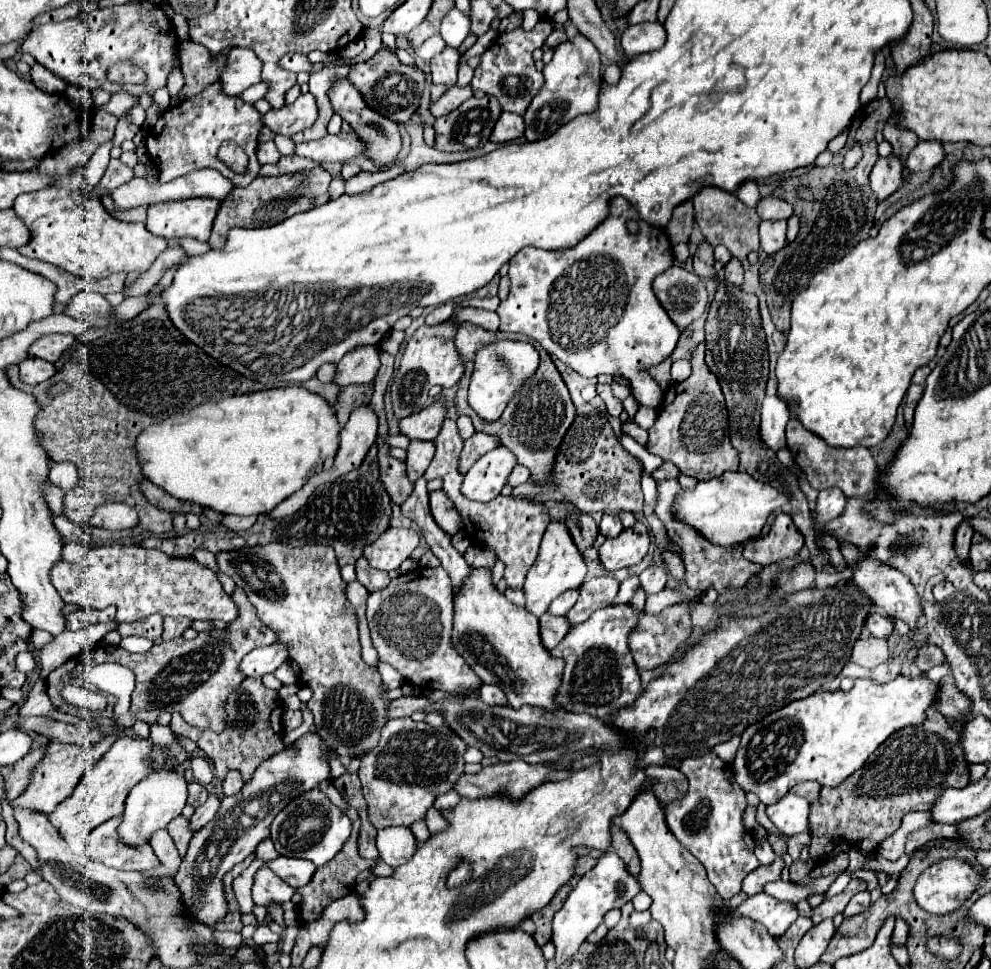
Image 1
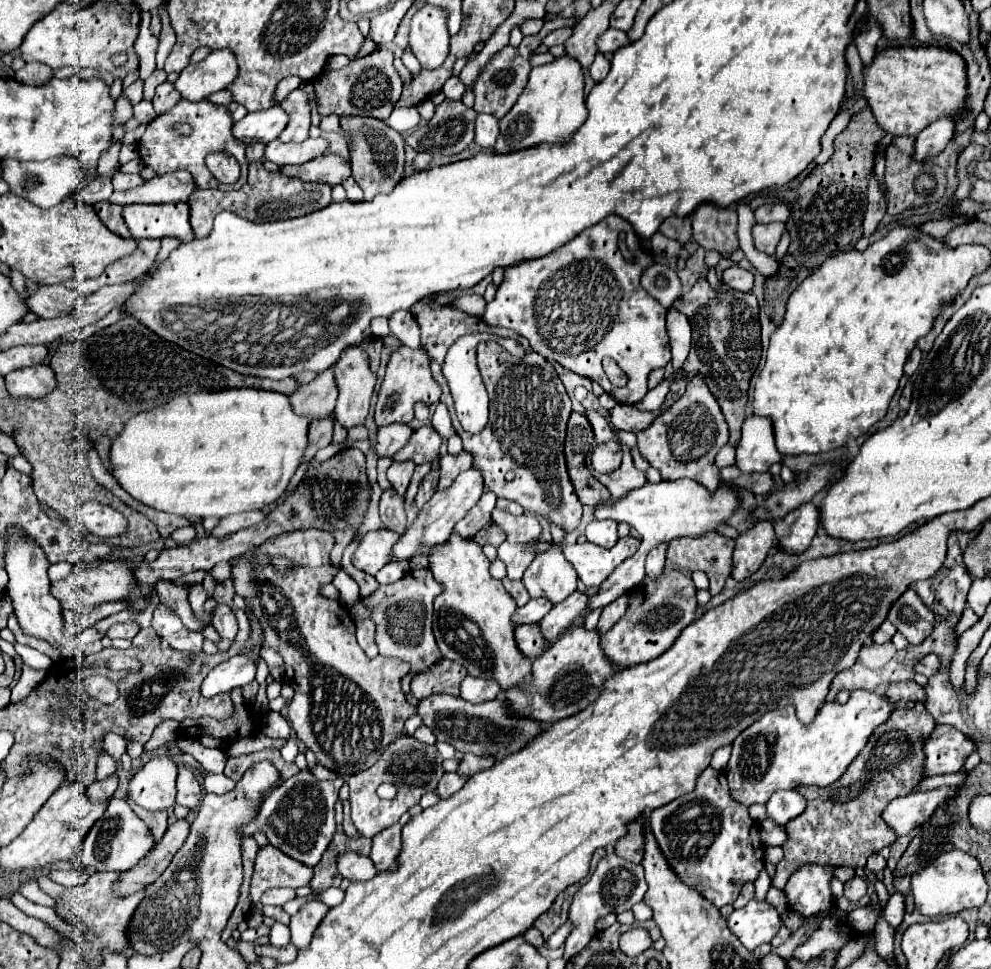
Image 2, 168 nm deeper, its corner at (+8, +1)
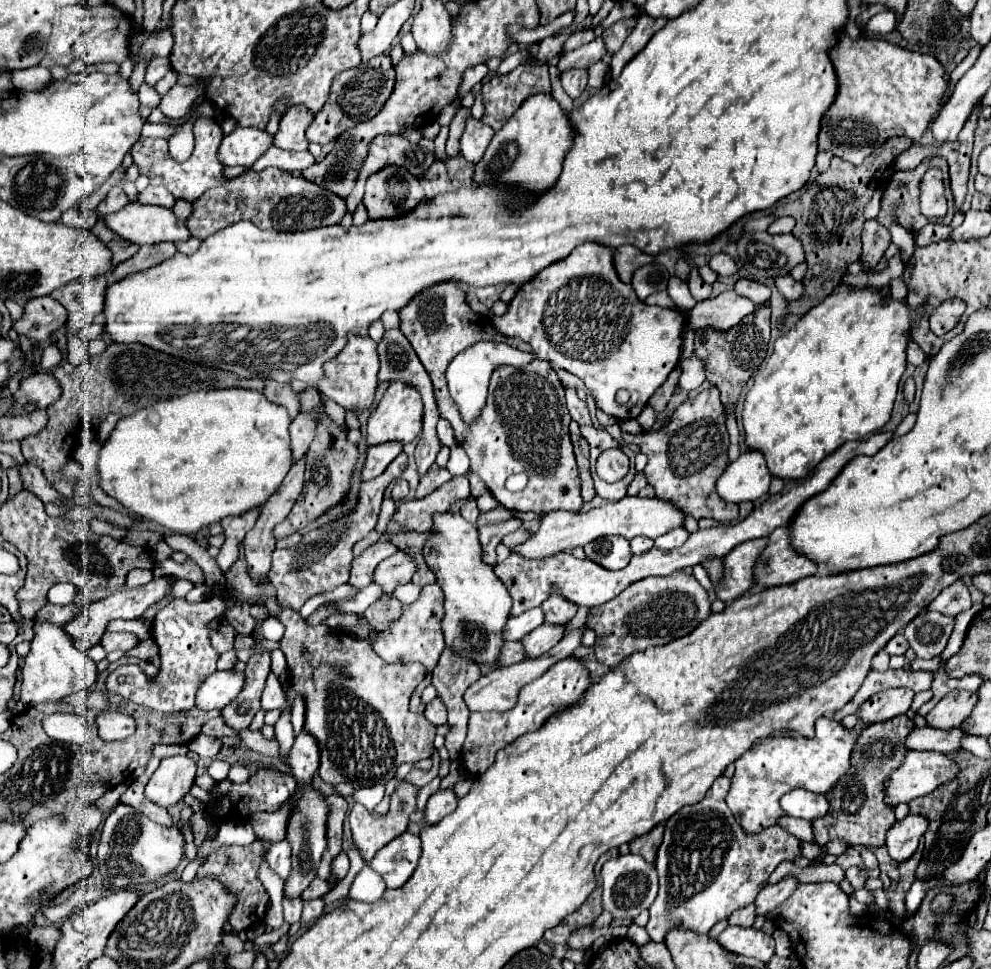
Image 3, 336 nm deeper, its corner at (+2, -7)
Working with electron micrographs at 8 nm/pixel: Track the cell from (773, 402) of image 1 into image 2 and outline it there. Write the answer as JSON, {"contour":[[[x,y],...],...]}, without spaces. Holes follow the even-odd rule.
{"contour":[[[748,415],[744,421],[744,427],[742,427],[742,439],[736,447],[734,465],[742,473],[764,473],[774,463],[782,465],[781,479],[786,484],[792,483],[795,475],[783,464],[781,454],[776,453],[772,425],[768,425],[768,421],[764,421],[764,417]]]}

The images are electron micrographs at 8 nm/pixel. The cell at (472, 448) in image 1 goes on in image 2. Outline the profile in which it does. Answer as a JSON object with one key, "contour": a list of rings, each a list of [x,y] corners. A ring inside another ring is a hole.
{"contour":[[[458,453],[458,455],[444,455],[440,459],[440,481],[438,481],[438,491],[448,489],[454,479],[458,477],[458,473],[462,473],[464,469],[472,467],[472,457],[470,453]]]}

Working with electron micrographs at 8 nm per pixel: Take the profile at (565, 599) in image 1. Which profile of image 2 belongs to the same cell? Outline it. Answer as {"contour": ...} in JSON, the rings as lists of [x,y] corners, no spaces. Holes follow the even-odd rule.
{"contour":[[[530,599],[524,607],[518,607],[512,615],[514,625],[522,623],[538,623],[548,611],[552,609],[552,603],[548,599]]]}

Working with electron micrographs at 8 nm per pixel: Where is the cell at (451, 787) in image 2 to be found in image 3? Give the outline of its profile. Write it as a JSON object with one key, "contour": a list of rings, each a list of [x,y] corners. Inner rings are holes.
{"contour":[[[442,789],[442,791],[434,793],[426,805],[426,823],[428,825],[438,823],[442,817],[450,815],[456,809],[456,803],[458,803],[458,799],[456,799],[454,789]]]}

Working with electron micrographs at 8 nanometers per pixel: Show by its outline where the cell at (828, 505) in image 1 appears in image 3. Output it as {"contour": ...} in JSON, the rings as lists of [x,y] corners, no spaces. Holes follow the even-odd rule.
{"contour":[[[778,527],[768,537],[768,547],[764,549],[754,573],[756,585],[774,587],[774,585],[788,585],[802,577],[816,573],[816,563],[808,561],[806,555],[798,553],[790,545],[790,529]]]}

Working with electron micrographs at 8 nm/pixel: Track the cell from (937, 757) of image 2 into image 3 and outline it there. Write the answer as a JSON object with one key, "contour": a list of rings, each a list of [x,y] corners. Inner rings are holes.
{"contour":[[[910,751],[886,781],[886,801],[890,805],[908,803],[914,797],[932,793],[938,785],[952,781],[958,775],[958,765],[942,753],[918,753]]]}

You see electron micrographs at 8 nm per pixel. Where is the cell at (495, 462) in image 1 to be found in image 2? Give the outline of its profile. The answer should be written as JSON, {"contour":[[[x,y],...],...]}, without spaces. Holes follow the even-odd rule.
{"contour":[[[468,469],[464,473],[460,473],[456,477],[456,481],[446,489],[446,491],[438,491],[432,495],[432,499],[428,501],[428,505],[422,507],[422,511],[418,513],[418,517],[414,519],[412,525],[408,525],[406,533],[400,537],[400,541],[392,547],[392,559],[390,561],[408,561],[412,559],[414,555],[418,555],[418,549],[420,547],[432,547],[432,545],[438,545],[438,543],[444,543],[454,525],[466,517],[466,513],[478,503],[480,495],[482,495],[482,487],[484,487],[484,481],[480,477],[480,471],[478,469]]]}

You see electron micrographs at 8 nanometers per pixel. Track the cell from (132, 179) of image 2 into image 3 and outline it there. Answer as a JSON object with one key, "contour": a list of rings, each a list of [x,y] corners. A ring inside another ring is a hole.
{"contour":[[[148,185],[140,195],[140,203],[152,203],[152,205],[162,205],[162,207],[172,207],[174,205],[174,195],[164,187],[164,185]]]}

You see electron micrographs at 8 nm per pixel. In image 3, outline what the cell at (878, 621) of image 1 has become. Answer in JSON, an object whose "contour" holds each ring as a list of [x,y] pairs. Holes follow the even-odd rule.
{"contour":[[[898,631],[898,633],[886,643],[886,647],[884,647],[884,651],[886,651],[888,655],[904,655],[906,649],[908,649],[908,641],[904,639],[902,631]]]}

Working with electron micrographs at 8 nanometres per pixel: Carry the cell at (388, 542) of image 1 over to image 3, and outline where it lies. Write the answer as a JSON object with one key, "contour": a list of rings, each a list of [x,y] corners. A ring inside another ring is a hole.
{"contour":[[[378,541],[370,545],[358,559],[352,561],[348,583],[352,583],[354,587],[368,587],[370,583],[374,583],[374,569],[378,567],[378,563],[396,551],[398,547],[390,541]]]}

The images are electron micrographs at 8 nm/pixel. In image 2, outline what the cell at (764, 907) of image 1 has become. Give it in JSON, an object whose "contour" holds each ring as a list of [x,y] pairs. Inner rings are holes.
{"contour":[[[750,901],[744,909],[736,909],[728,917],[728,929],[740,939],[746,949],[754,949],[760,943],[770,943],[778,933],[780,915],[766,901]]]}

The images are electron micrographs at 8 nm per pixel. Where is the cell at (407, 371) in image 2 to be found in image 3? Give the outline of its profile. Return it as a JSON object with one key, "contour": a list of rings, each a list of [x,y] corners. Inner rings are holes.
{"contour":[[[392,381],[380,405],[368,419],[368,445],[398,439],[412,441],[422,431],[422,397],[412,385]]]}

